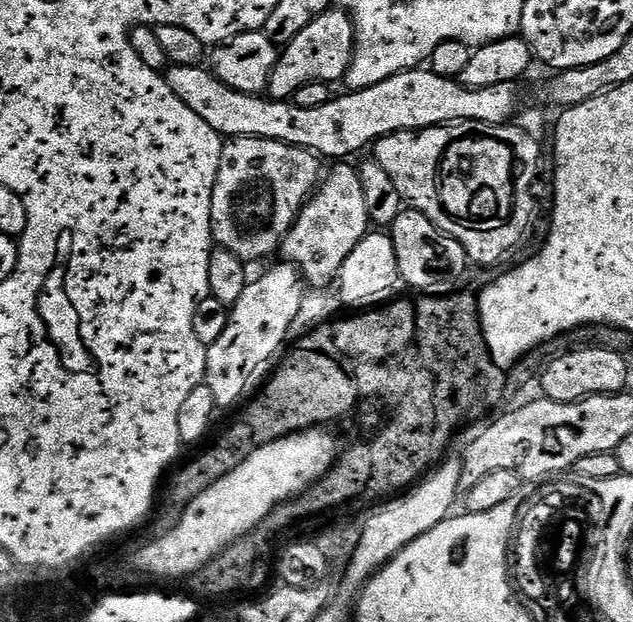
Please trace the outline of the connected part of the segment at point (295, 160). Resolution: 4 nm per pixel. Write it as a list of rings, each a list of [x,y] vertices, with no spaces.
[[[233,137],[223,146],[217,183],[213,187],[211,235],[218,248],[233,251],[245,263],[259,261],[282,246],[285,235],[293,227],[303,206],[311,200],[321,184],[320,158],[310,149],[298,149],[280,141],[266,141],[260,137]]]

